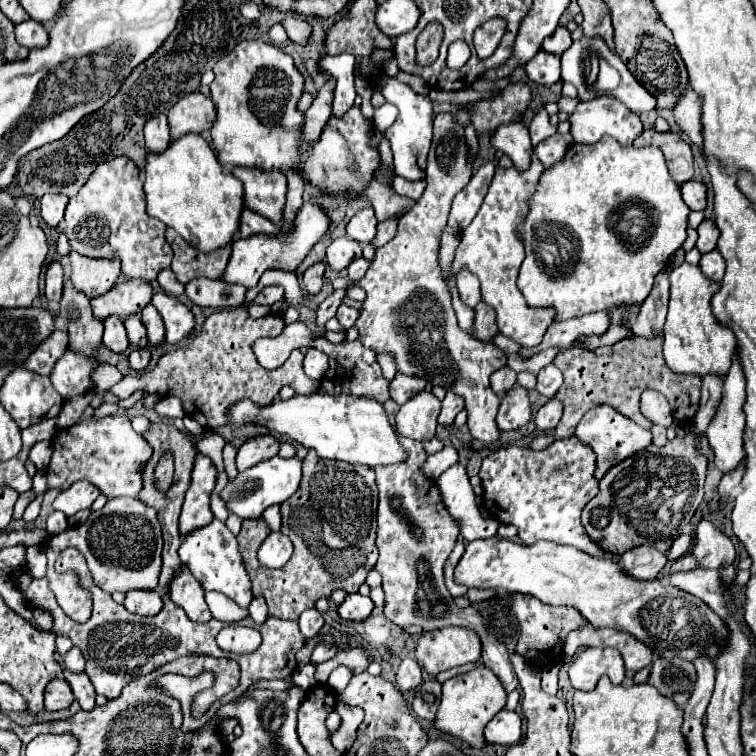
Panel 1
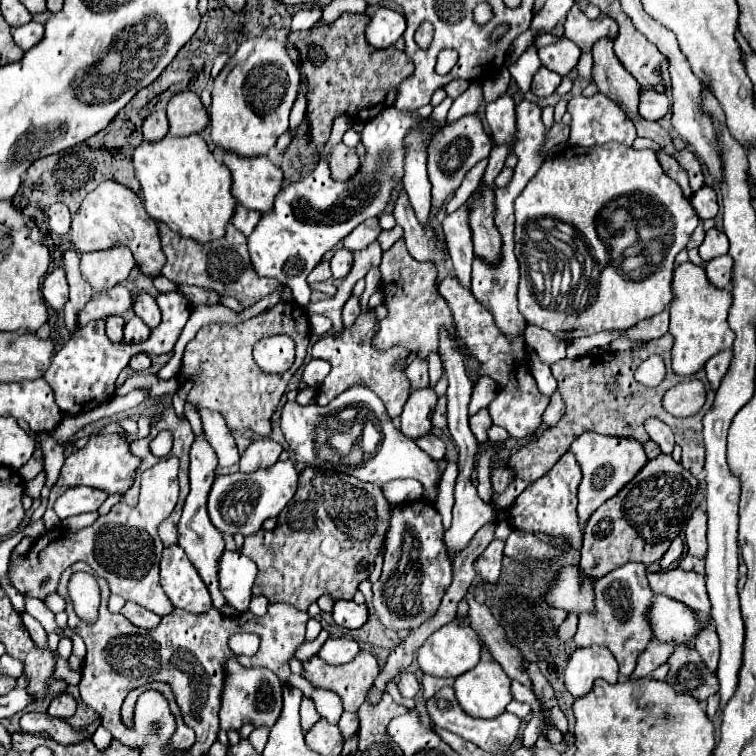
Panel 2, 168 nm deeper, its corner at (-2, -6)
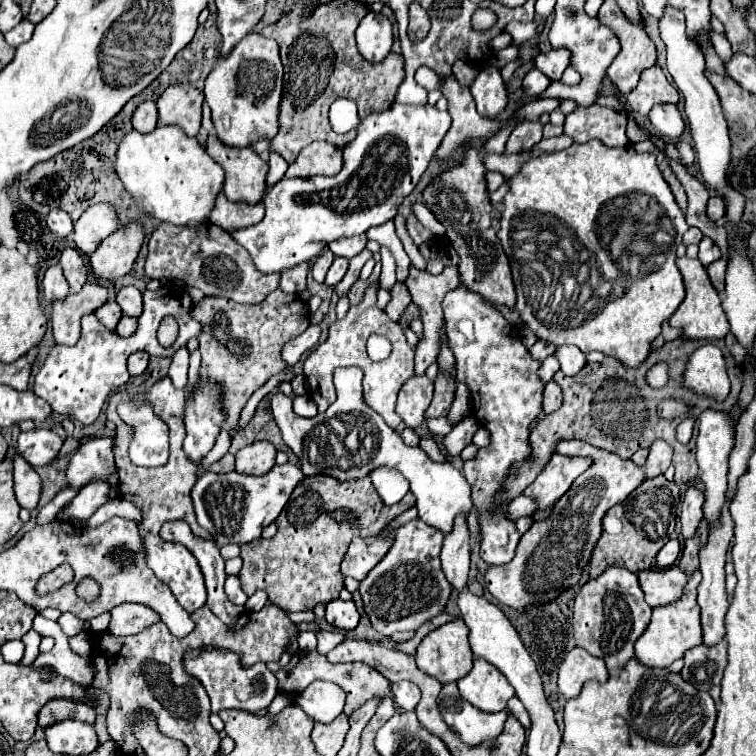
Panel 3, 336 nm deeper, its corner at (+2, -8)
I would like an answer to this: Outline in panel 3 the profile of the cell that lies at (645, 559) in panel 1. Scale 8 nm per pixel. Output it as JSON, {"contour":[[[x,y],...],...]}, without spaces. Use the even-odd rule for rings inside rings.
{"contour":[[[609,567],[597,579],[587,581],[575,597],[573,633],[579,647],[587,649],[591,655],[605,657],[609,671],[619,671],[633,659],[635,639],[647,629],[649,619],[651,607],[645,603],[637,575],[627,569]]]}

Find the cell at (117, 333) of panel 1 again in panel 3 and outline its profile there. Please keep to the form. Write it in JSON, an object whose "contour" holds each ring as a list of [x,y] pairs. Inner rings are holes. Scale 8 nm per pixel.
{"contour":[[[107,301],[99,311],[95,311],[95,315],[97,315],[97,319],[99,319],[107,329],[111,329],[111,331],[115,331],[119,319],[123,317],[121,307],[119,307],[115,301]]]}

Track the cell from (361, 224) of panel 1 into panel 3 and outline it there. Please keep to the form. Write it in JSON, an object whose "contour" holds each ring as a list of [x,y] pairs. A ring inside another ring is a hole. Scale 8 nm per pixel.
{"contour":[[[357,235],[357,237],[347,237],[347,239],[337,239],[335,243],[331,243],[331,251],[337,255],[337,257],[355,257],[359,255],[363,249],[365,249],[365,243],[367,243],[367,235]]]}

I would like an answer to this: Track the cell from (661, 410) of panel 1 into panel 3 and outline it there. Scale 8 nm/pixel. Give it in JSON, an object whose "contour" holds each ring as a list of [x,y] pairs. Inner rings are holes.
{"contour":[[[655,439],[649,447],[649,457],[647,463],[643,465],[645,477],[657,477],[663,475],[665,469],[671,465],[673,457],[673,447],[665,443],[665,439]]]}

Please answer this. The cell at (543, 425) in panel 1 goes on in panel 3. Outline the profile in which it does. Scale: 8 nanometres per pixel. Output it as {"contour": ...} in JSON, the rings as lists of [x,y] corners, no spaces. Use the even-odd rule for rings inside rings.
{"contour":[[[549,381],[545,385],[545,393],[543,393],[543,413],[545,415],[551,415],[555,413],[563,403],[563,393],[561,393],[561,387],[555,383],[555,381]]]}

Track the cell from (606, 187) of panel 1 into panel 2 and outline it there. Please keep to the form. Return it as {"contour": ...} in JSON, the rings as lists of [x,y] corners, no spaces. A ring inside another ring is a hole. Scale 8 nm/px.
{"contour":[[[607,143],[601,147],[567,147],[555,157],[549,157],[535,177],[527,183],[527,187],[521,191],[521,195],[515,199],[515,255],[519,261],[521,281],[519,281],[519,311],[523,313],[525,321],[529,325],[537,325],[541,329],[547,329],[549,333],[557,335],[563,341],[573,341],[577,337],[587,337],[599,331],[627,331],[633,325],[637,325],[643,319],[649,319],[657,313],[661,313],[673,299],[673,269],[675,269],[675,257],[681,249],[687,247],[687,241],[691,233],[695,231],[699,223],[699,217],[695,209],[691,207],[689,199],[685,199],[683,191],[667,173],[661,169],[655,153],[651,149],[635,151],[633,147],[625,147],[619,143]],[[595,261],[599,263],[599,283],[597,283],[597,297],[595,297]]]}

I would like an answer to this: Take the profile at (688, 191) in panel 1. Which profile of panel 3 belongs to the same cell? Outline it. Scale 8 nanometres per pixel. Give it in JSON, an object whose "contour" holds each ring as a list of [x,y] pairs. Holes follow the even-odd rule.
{"contour":[[[717,195],[711,197],[711,199],[707,201],[707,217],[709,217],[711,221],[717,221],[717,219],[721,219],[723,215],[725,215],[725,203],[723,203],[723,199],[719,199]]]}

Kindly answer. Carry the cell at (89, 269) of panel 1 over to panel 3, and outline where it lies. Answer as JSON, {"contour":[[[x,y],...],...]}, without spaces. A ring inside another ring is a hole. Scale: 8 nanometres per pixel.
{"contour":[[[127,225],[113,235],[109,235],[95,253],[89,255],[89,265],[99,279],[117,281],[119,277],[127,275],[133,267],[133,261],[143,245],[143,227],[141,225]]]}

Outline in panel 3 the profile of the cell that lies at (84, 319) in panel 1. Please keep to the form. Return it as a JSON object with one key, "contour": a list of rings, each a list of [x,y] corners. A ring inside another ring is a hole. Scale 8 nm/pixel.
{"contour":[[[65,249],[65,251],[61,253],[59,263],[61,263],[63,273],[65,273],[65,279],[67,279],[67,283],[69,283],[69,291],[71,291],[71,293],[81,291],[81,287],[83,287],[85,281],[87,281],[87,265],[85,265],[81,253],[75,251],[75,249]]]}

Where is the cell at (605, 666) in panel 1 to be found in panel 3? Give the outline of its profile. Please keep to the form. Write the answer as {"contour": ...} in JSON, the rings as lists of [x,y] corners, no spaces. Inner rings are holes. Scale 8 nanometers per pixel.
{"contour":[[[575,647],[573,651],[569,651],[569,655],[565,657],[565,661],[559,667],[559,691],[561,695],[565,695],[567,699],[577,697],[583,683],[585,681],[607,681],[609,671],[607,665],[601,657],[591,657],[587,651],[583,651],[581,647]]]}

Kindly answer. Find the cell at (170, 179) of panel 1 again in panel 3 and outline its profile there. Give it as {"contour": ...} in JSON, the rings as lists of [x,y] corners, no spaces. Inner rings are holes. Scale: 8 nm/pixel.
{"contour":[[[147,101],[139,105],[133,115],[135,131],[131,131],[127,139],[119,143],[115,171],[121,177],[125,189],[137,201],[141,213],[147,213],[159,221],[197,229],[209,221],[215,199],[223,189],[225,171],[207,155],[205,147],[201,147],[195,137],[183,135],[179,127],[155,127],[157,107],[153,101]]]}

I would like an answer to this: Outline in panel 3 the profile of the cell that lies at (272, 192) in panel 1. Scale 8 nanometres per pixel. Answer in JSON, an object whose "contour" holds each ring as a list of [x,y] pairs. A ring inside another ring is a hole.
{"contour":[[[209,135],[207,139],[207,153],[223,167],[225,171],[225,185],[223,185],[223,193],[229,201],[233,203],[259,203],[267,191],[267,171],[269,171],[269,163],[265,159],[261,159],[253,149],[235,149],[235,147],[227,147],[223,145],[215,135]]]}

